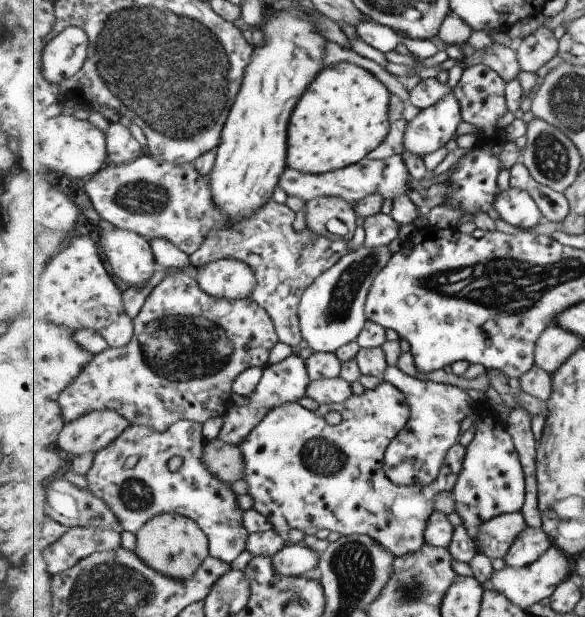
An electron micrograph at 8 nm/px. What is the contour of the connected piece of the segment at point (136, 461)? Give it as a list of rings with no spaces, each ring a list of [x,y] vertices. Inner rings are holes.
[[[189,419],[175,422],[166,432],[158,432],[149,426],[133,424],[123,432],[122,437],[107,445],[99,453],[95,454],[92,466],[86,474],[89,486],[87,489],[99,499],[107,502],[107,506],[115,512],[115,516],[122,523],[121,528],[136,534],[151,518],[157,514],[175,512],[194,519],[199,527],[206,532],[210,540],[210,557],[222,559],[228,564],[233,564],[241,552],[247,549],[247,538],[250,532],[243,524],[245,513],[237,504],[237,494],[233,488],[211,474],[207,464],[203,462],[203,450],[206,450],[206,440],[203,436],[203,426]],[[173,456],[181,456],[182,466],[175,472],[169,470],[169,460]]]

